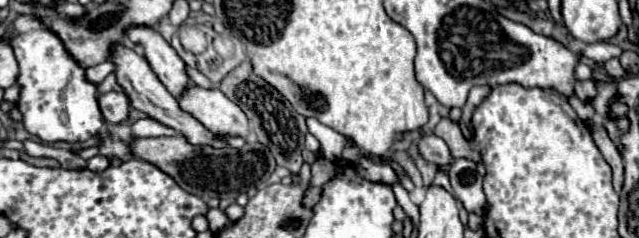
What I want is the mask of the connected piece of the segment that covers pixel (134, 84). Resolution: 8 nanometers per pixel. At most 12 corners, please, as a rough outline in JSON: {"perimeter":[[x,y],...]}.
{"perimeter":[[130,45],[110,61],[130,105],[194,145],[226,147],[178,107]]}

